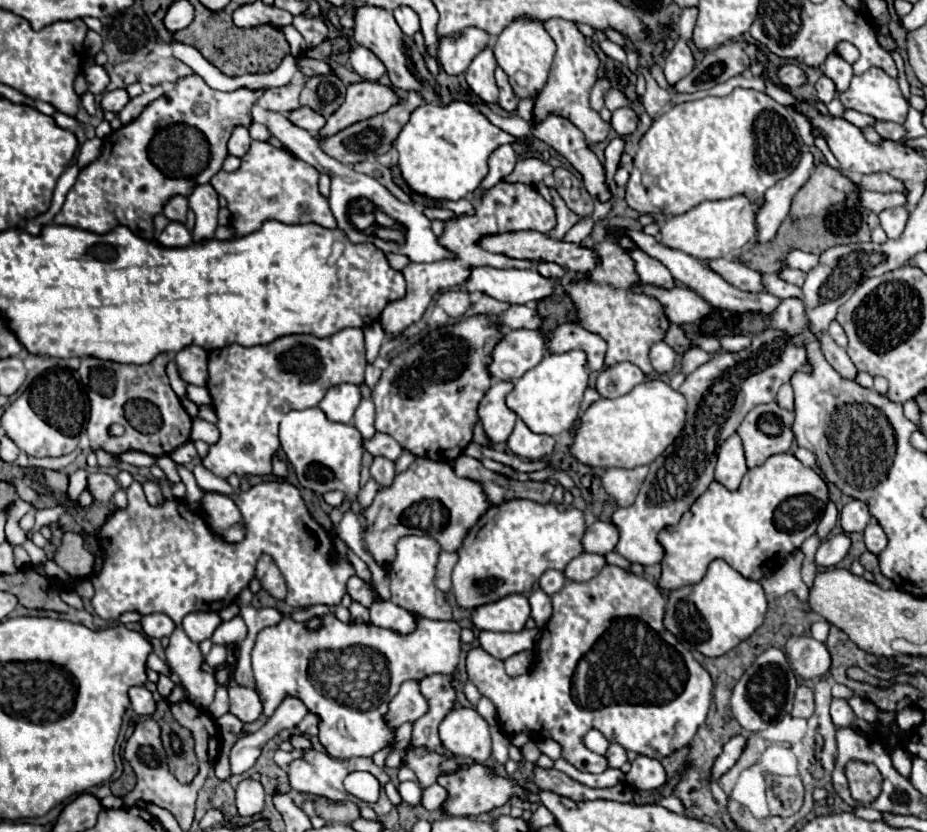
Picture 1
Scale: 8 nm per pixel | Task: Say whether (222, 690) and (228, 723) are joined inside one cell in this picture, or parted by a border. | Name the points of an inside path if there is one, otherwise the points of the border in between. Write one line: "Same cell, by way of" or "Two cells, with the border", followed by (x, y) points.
Two cells, with the border (215, 721), (218, 718), (221, 718), (224, 714), (227, 714), (229, 711)

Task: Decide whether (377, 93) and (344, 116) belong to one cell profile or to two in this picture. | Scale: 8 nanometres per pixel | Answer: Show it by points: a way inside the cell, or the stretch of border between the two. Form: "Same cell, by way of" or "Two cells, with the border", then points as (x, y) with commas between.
Same cell, by way of (360, 100)

